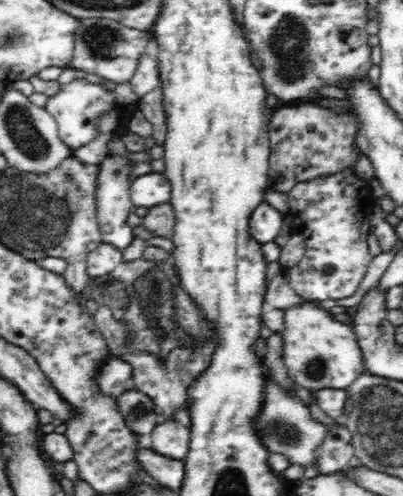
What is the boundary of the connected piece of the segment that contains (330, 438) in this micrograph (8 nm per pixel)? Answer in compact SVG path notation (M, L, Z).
M336 424L328 430L318 448L319 460L317 460L317 465L320 475L329 475L348 467L354 456L354 447L350 441L351 432L345 425Z

